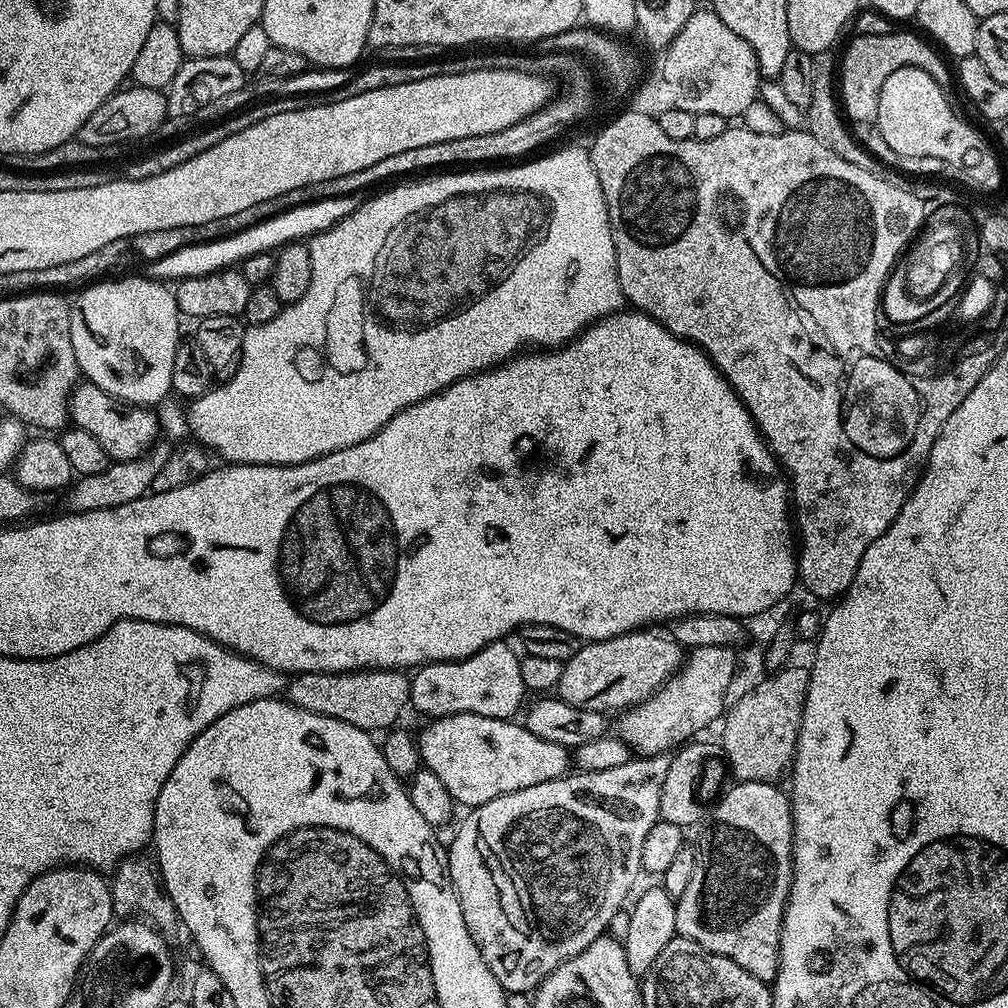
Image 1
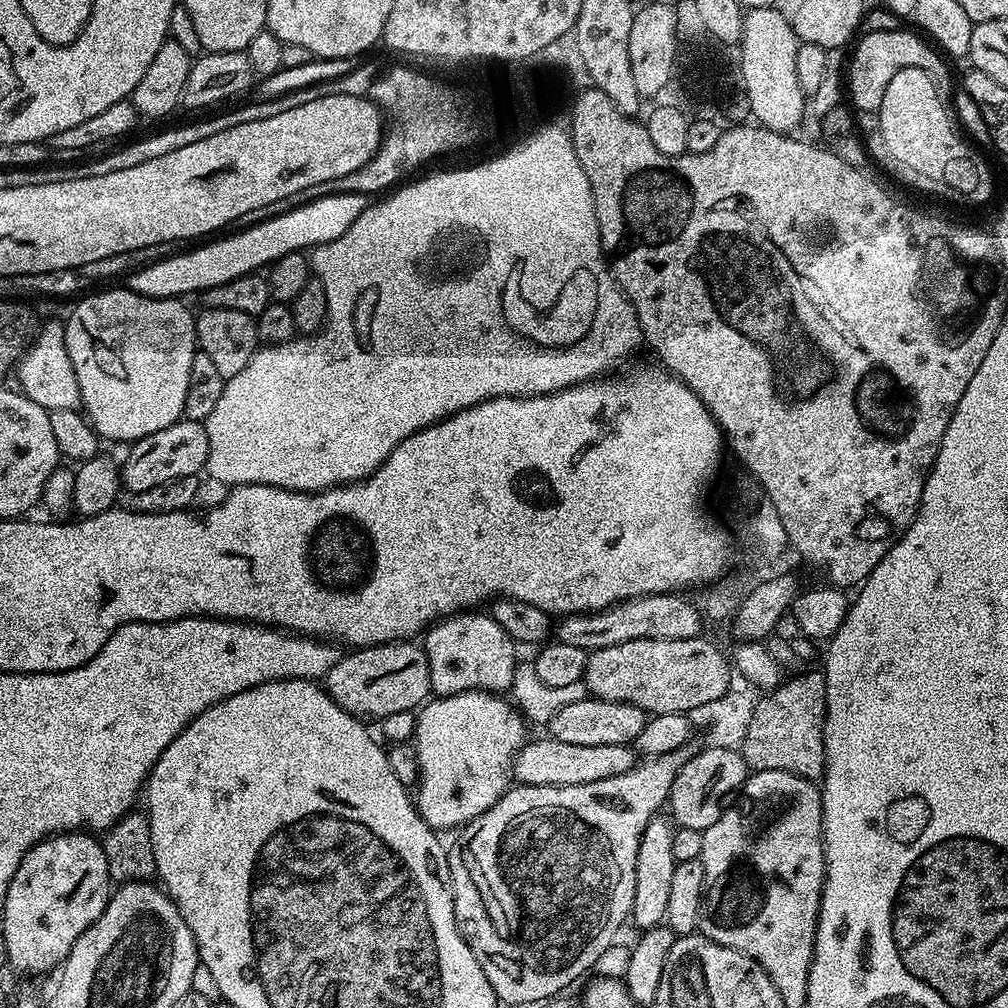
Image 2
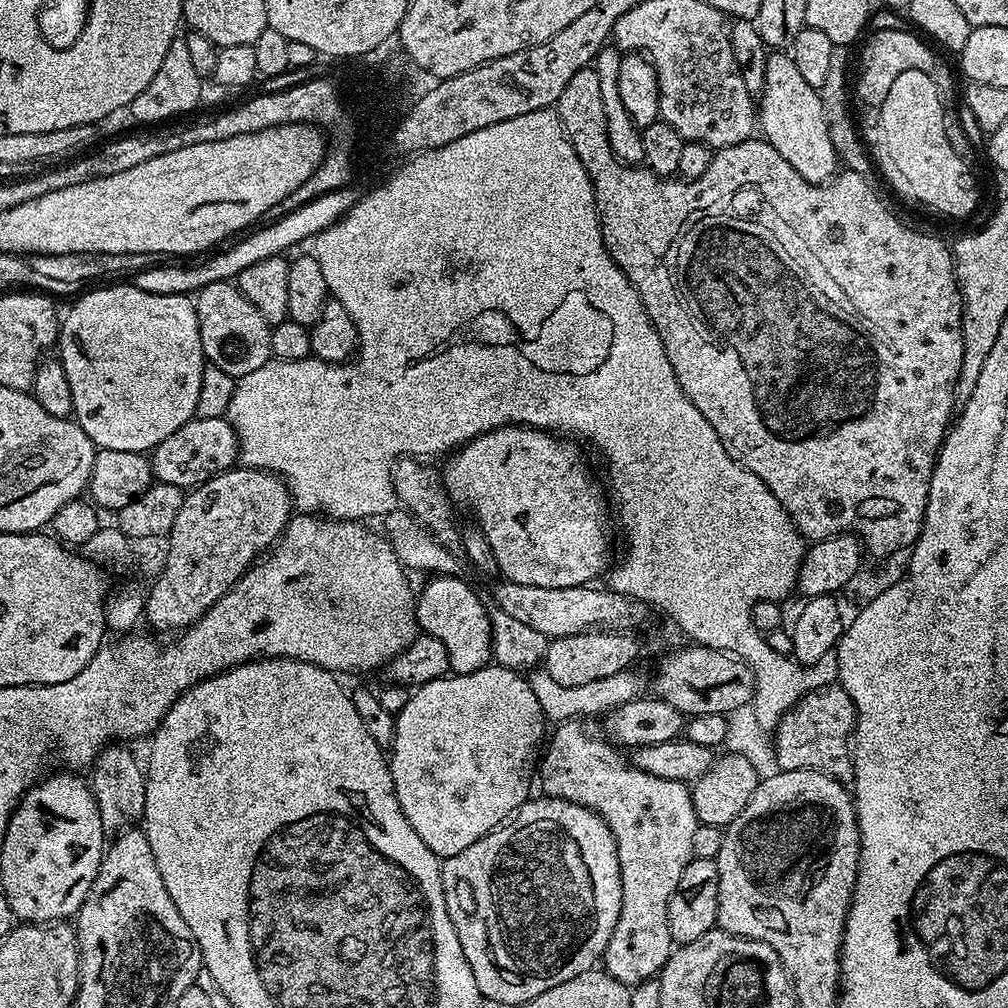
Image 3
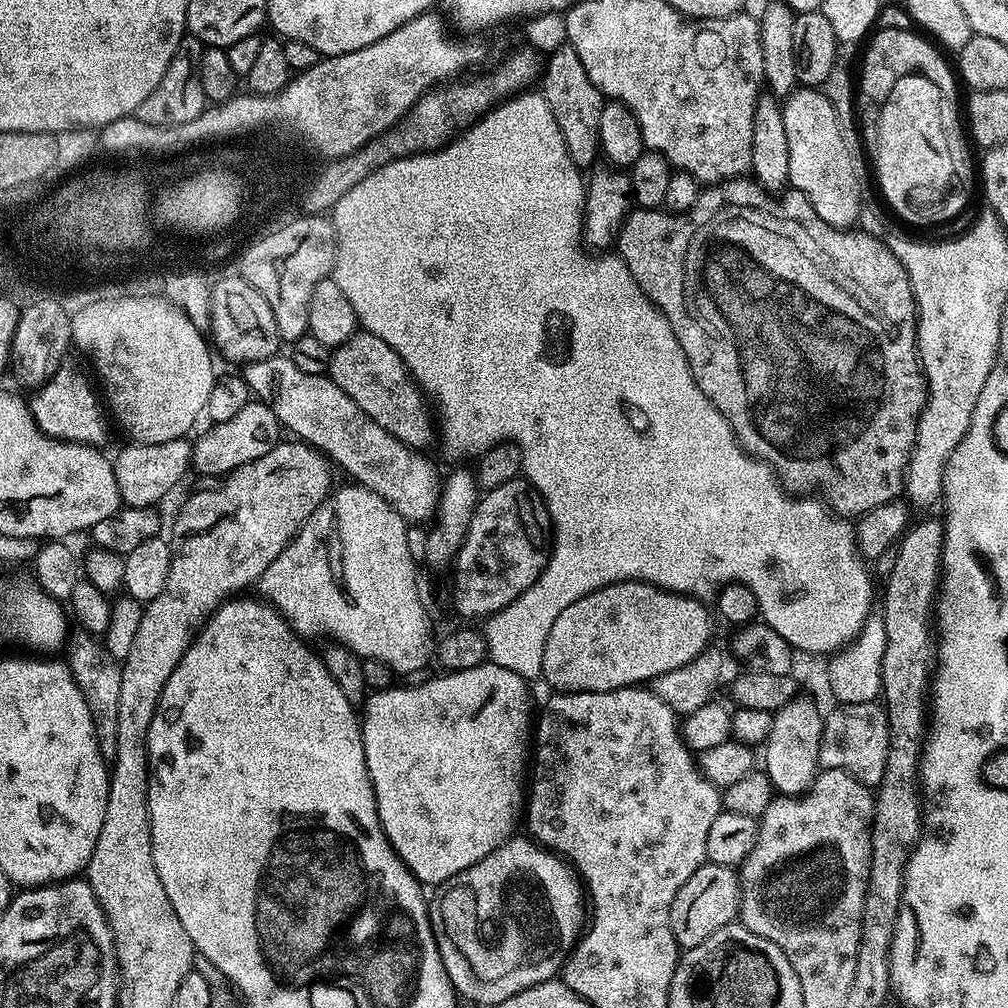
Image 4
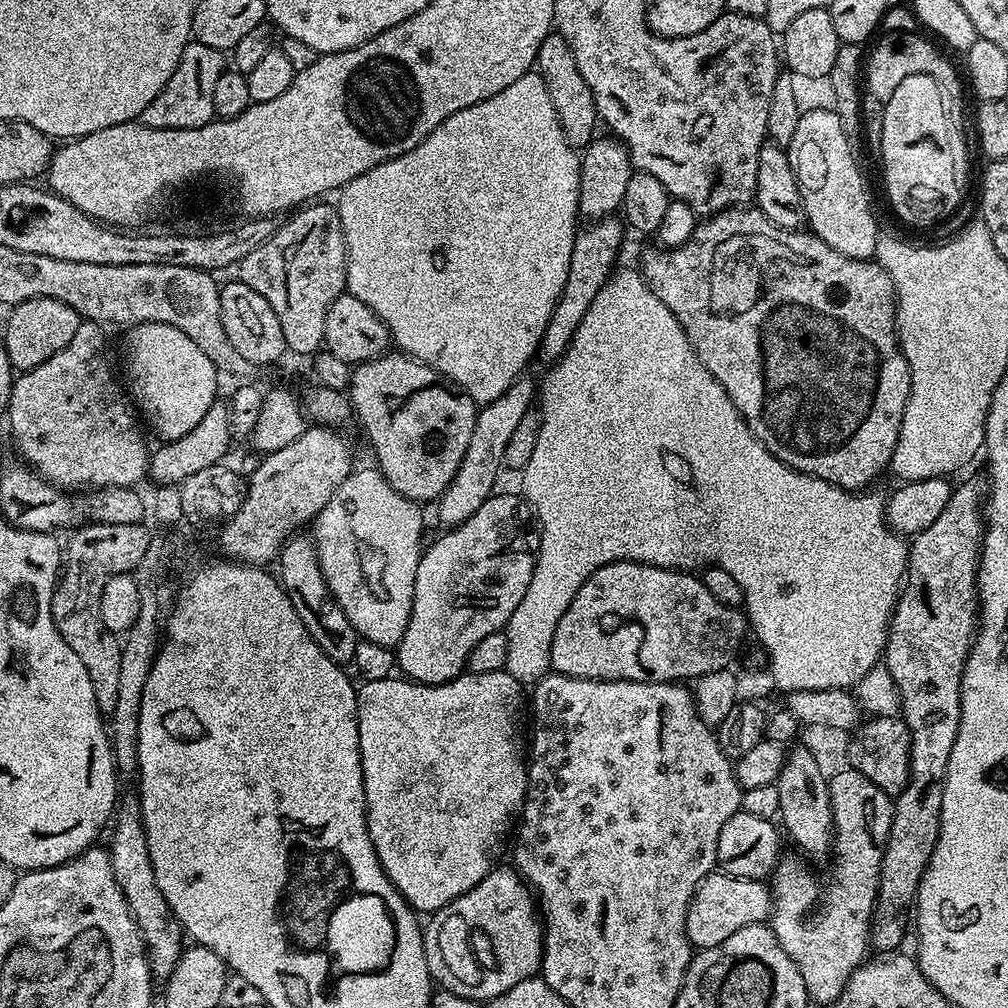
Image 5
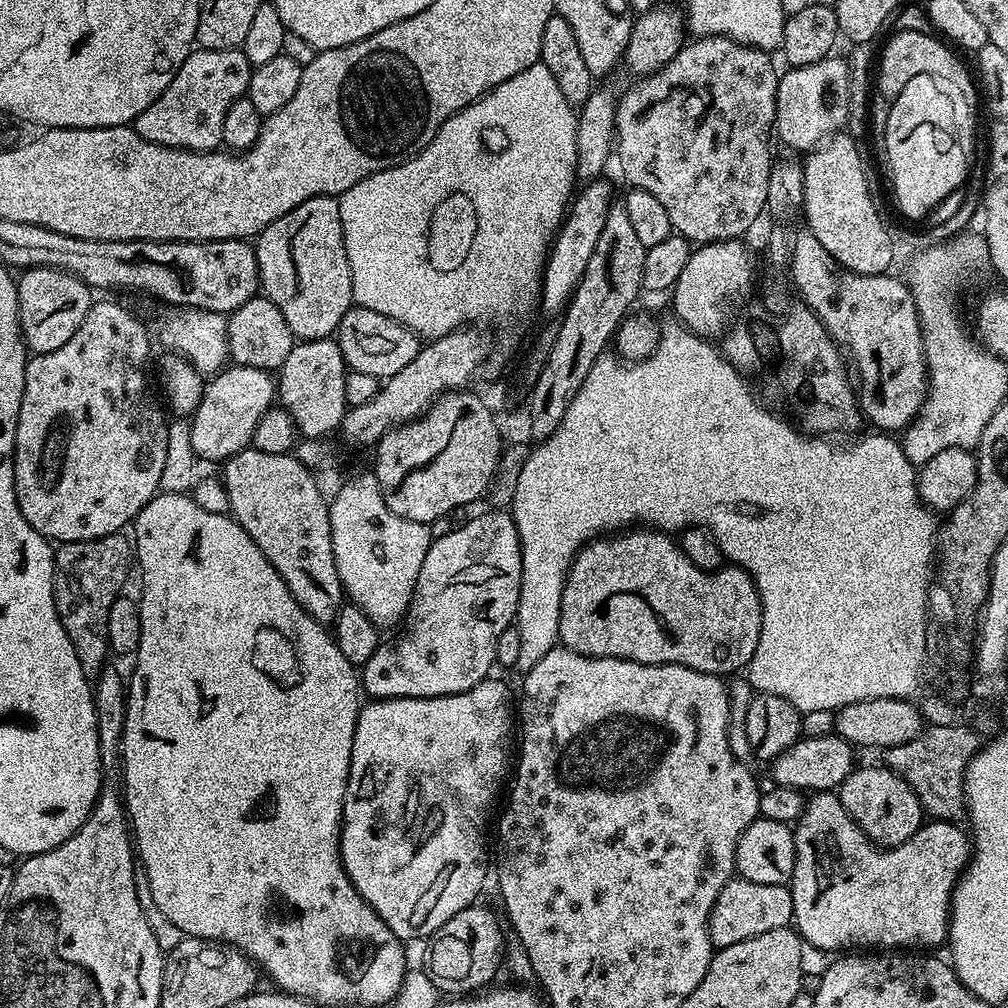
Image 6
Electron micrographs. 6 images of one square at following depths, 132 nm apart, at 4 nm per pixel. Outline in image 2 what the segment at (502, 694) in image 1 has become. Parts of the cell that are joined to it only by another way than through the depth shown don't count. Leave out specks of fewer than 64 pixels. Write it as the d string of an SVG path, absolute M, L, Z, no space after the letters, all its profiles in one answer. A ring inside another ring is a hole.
M457 614L429 627L422 636L426 660L430 662L430 686L437 697L463 692L504 694L512 687L518 663L516 641L494 622L490 614Z

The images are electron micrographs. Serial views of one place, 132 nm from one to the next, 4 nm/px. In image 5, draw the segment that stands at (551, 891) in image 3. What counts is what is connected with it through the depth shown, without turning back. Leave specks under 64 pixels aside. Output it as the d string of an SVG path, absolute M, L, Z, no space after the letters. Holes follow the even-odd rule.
M493 867L478 886L431 913L432 921L423 929L424 953L433 981L443 991L477 1002L490 1001L510 990L510 986L533 979L541 971L544 959L544 925L538 915L537 897L519 872L500 867Z

